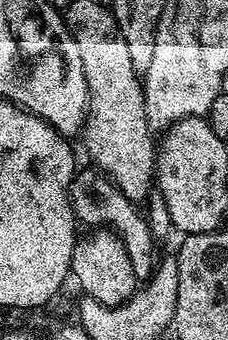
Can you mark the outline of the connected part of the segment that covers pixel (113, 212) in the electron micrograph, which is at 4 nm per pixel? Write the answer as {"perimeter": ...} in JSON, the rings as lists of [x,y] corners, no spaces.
{"perimeter":[[[89,169],[79,170],[70,182],[70,204],[74,206],[74,218],[86,229],[106,228],[120,237],[124,249],[128,249],[128,257],[132,257],[132,269],[139,281],[151,278],[156,267],[154,246],[156,240],[150,232],[143,208],[135,200],[124,197],[118,186],[106,177],[103,171]]]}

